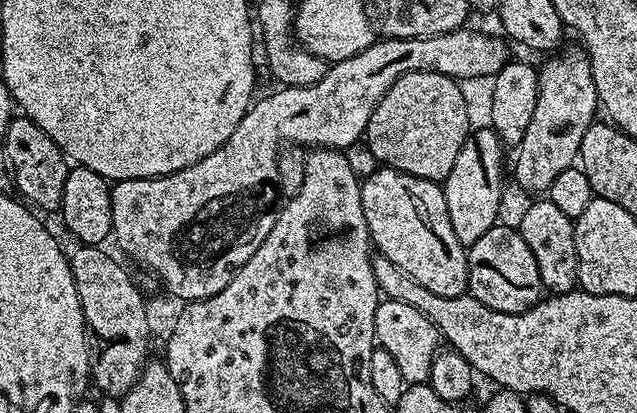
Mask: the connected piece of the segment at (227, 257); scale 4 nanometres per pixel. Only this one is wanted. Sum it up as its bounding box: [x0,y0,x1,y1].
[110,27,511,303]

